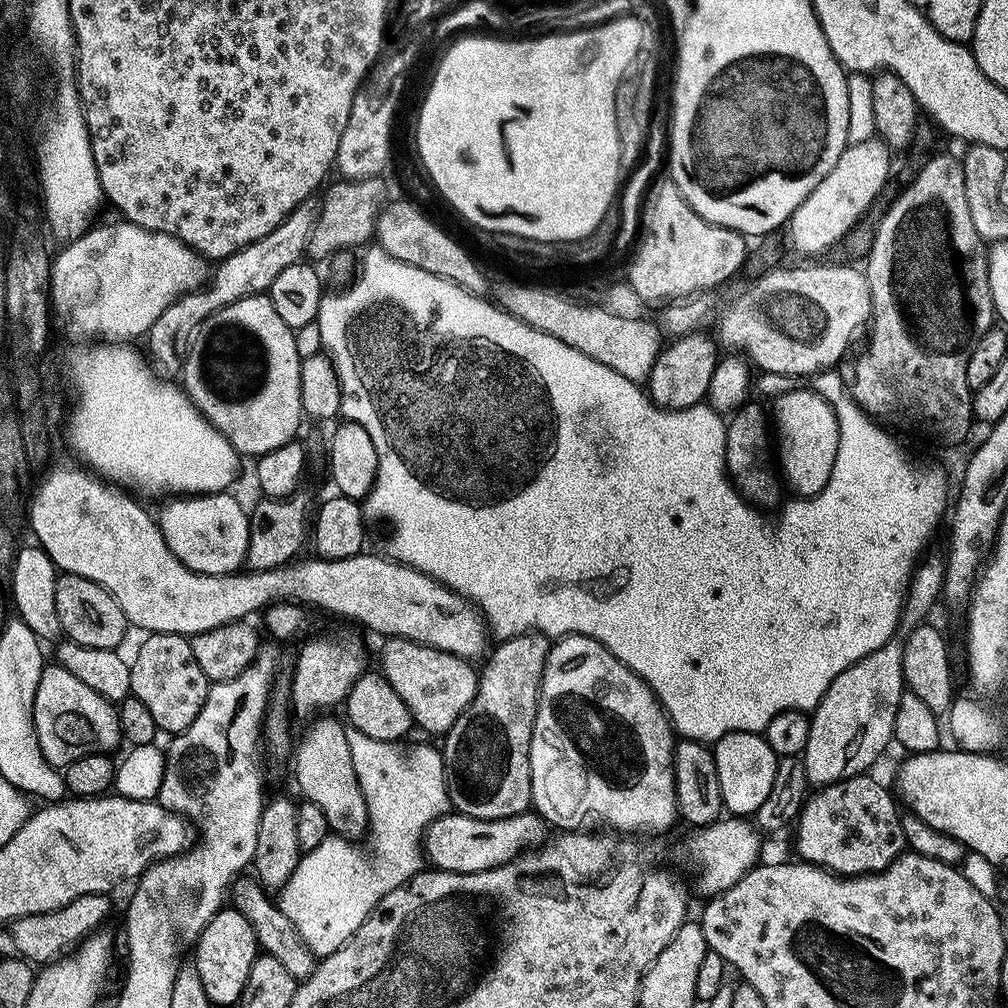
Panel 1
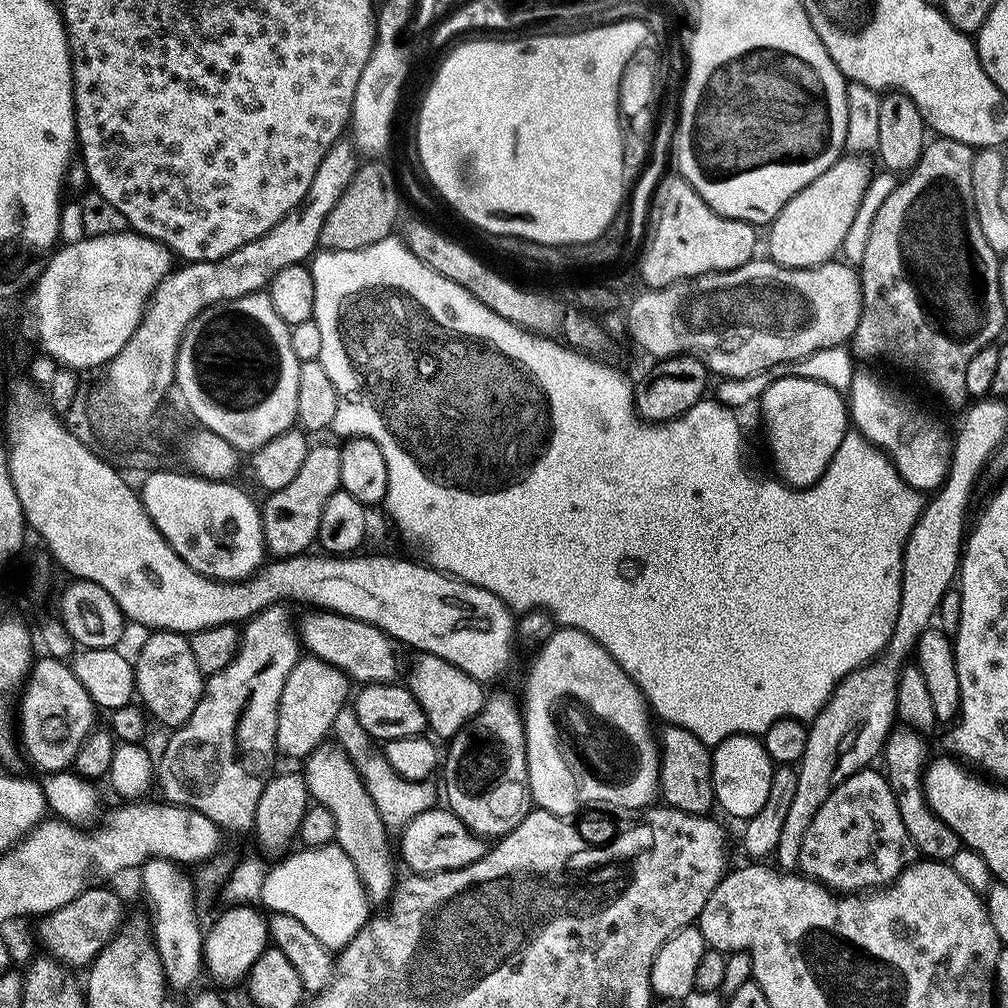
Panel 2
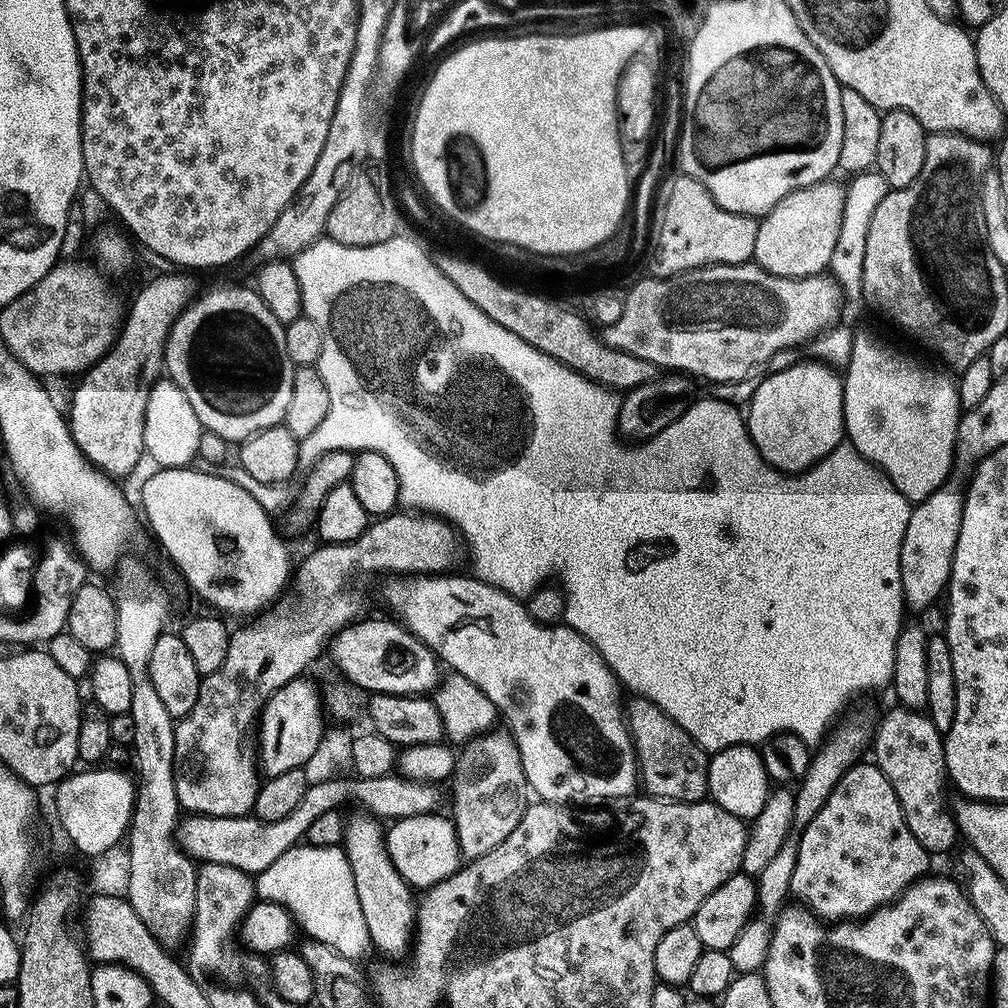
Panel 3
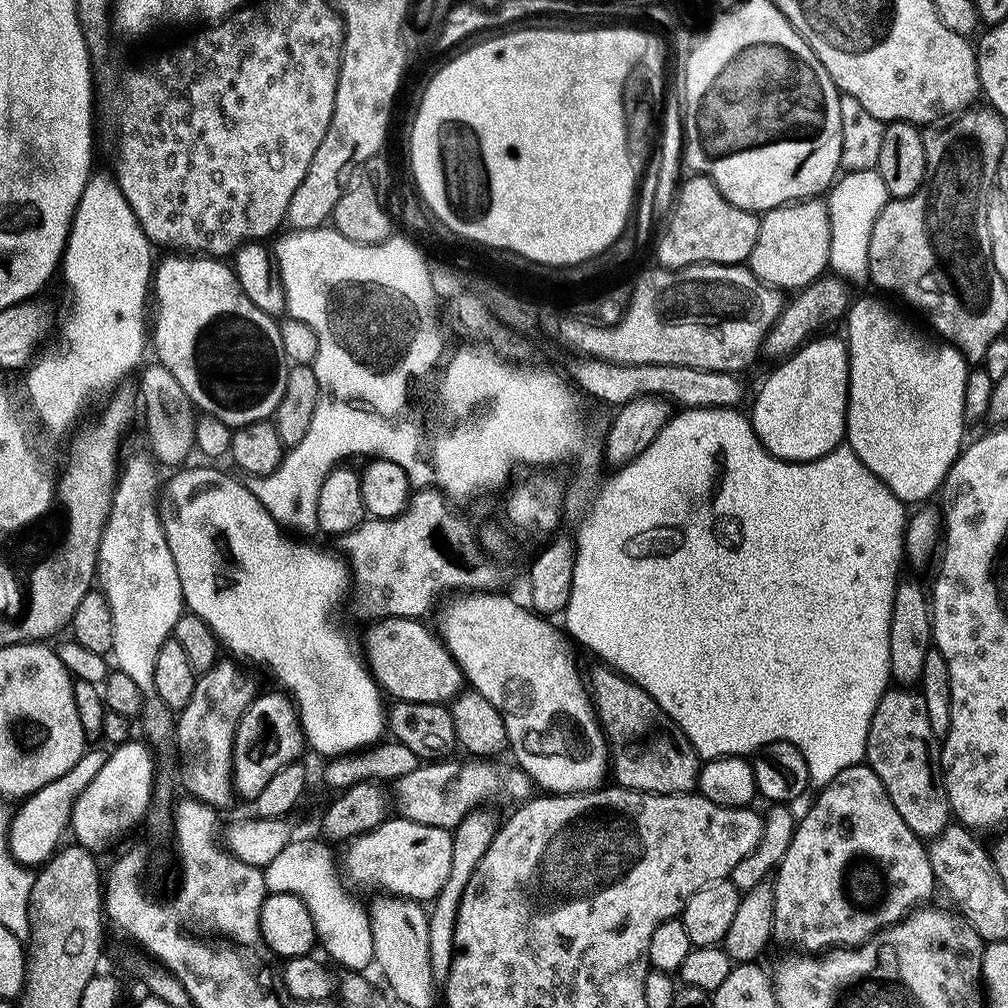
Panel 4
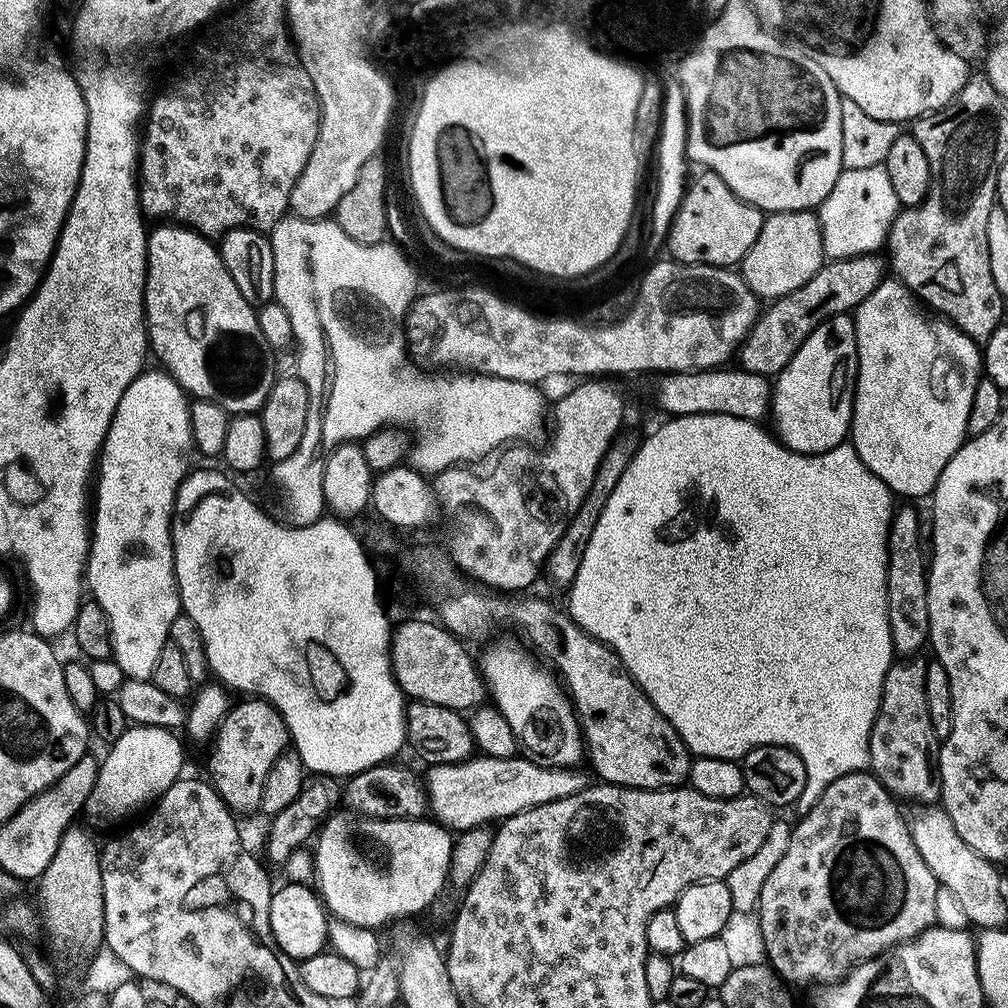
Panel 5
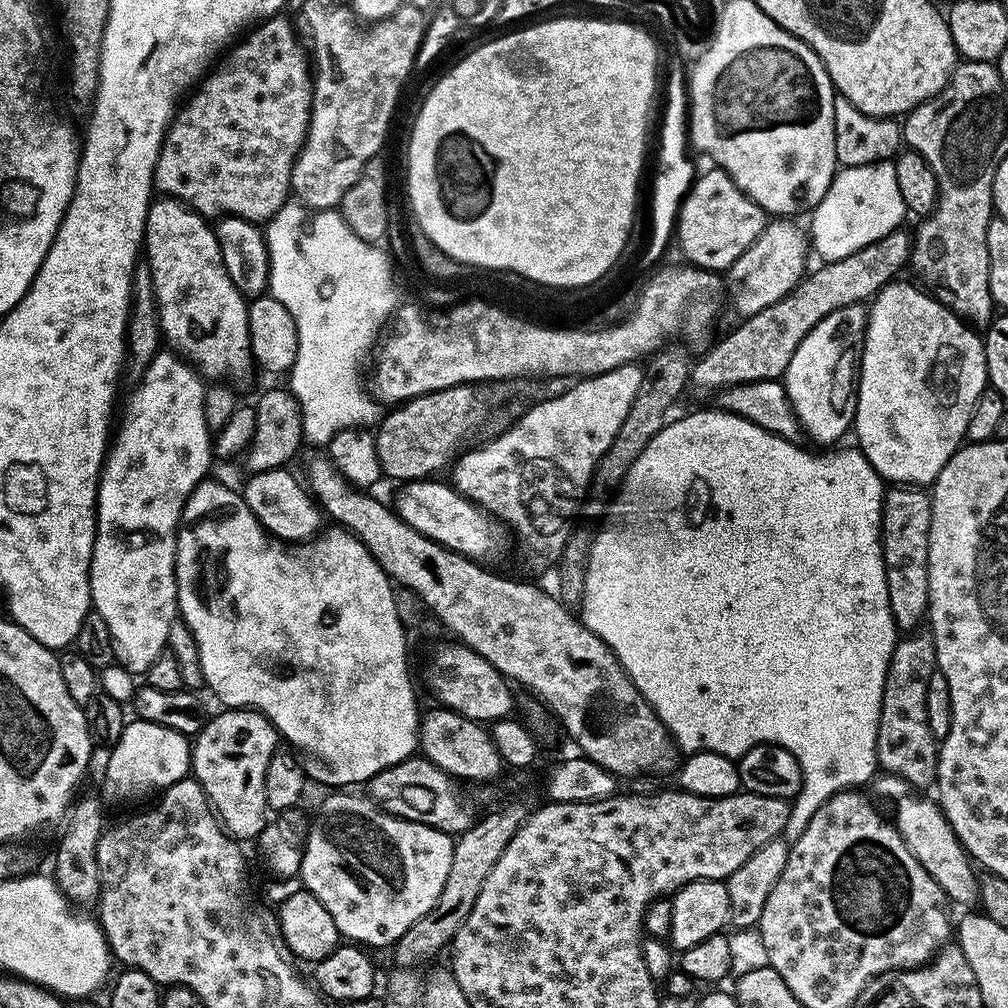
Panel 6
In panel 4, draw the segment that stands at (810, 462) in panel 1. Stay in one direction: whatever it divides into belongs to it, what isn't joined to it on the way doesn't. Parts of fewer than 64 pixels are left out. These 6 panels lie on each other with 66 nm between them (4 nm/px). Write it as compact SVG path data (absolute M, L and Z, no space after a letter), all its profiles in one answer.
M822 334L791 353L762 384L750 419L756 437L779 460L800 463L833 452L847 433L849 356L847 341Z

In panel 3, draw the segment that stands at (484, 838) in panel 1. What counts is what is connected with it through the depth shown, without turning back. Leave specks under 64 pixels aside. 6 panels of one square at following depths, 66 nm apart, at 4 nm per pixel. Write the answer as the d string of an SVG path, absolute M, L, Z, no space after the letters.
M420 815L397 819L386 832L388 853L402 878L413 889L427 890L461 867L462 857L456 841L456 827L447 815Z

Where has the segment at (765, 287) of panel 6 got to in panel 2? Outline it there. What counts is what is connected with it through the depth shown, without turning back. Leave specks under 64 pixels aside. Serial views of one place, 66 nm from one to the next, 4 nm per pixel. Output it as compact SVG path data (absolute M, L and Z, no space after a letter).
M849 154L835 160L825 172L814 178L814 182L810 182L810 186L798 190L798 194L782 206L767 229L767 255L774 263L781 264L783 268L813 268L829 263L841 251L843 239L874 175L866 161L859 155Z

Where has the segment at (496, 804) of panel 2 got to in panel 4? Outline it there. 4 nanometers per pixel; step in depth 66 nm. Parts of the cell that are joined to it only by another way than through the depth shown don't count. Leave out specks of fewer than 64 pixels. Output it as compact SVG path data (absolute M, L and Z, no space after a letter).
M475 810L457 827L452 835L451 866L450 874L443 883L442 890L433 900L428 918L428 929L430 930L430 956L431 972L435 983L442 984L451 979L452 963L454 961L454 934L459 904L468 886L470 878L476 869L478 862L485 856L491 842L499 829L499 819L490 812Z

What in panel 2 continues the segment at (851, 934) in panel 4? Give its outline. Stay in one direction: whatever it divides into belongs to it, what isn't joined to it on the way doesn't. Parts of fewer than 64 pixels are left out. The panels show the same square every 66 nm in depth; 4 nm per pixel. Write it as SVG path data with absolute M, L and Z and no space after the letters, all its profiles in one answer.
M867 766L838 785L826 798L826 802L818 807L802 841L799 871L837 894L863 894L891 884L903 868L913 863L917 855L910 834L906 834L906 826L902 826L902 814L898 814L894 790L890 790L888 778L883 771L876 769L875 772L874 769Z

